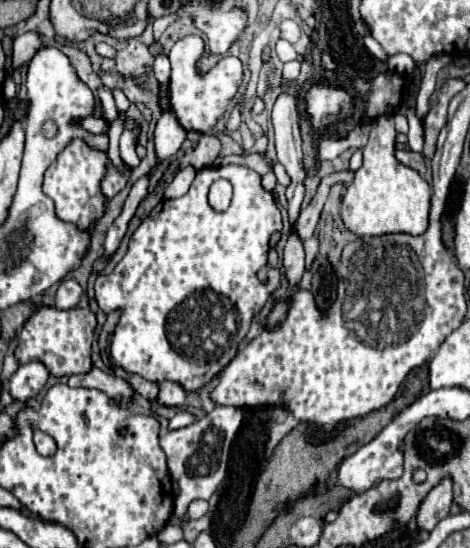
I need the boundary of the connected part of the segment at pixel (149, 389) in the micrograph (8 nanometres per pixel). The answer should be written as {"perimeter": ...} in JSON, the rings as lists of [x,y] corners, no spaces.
{"perimeter":[[[108,352],[104,354],[104,358],[106,358],[106,364],[114,370],[114,374],[120,376],[120,378],[124,378],[126,382],[130,382],[130,386],[132,386],[142,398],[146,398],[146,400],[156,400],[156,396],[158,396],[158,384],[156,384],[156,382],[144,380],[144,378],[140,378],[140,376],[136,376],[136,374],[128,374],[128,372],[120,370],[118,366],[114,366],[114,364],[108,360]]]}

